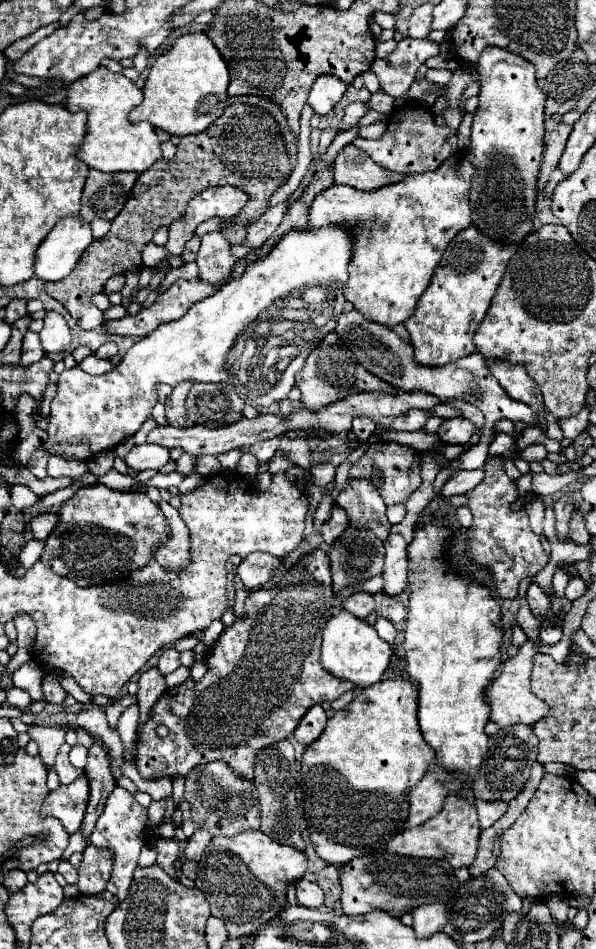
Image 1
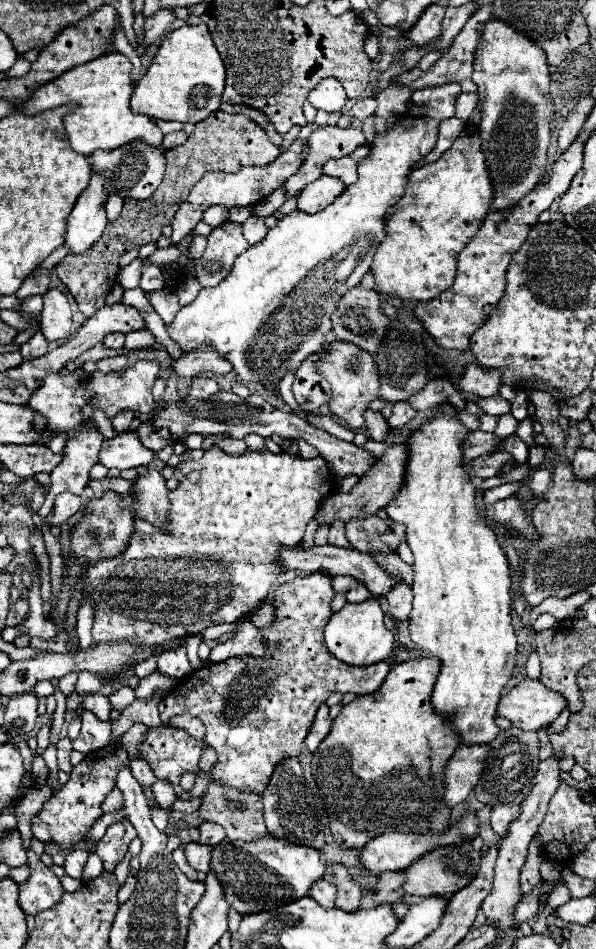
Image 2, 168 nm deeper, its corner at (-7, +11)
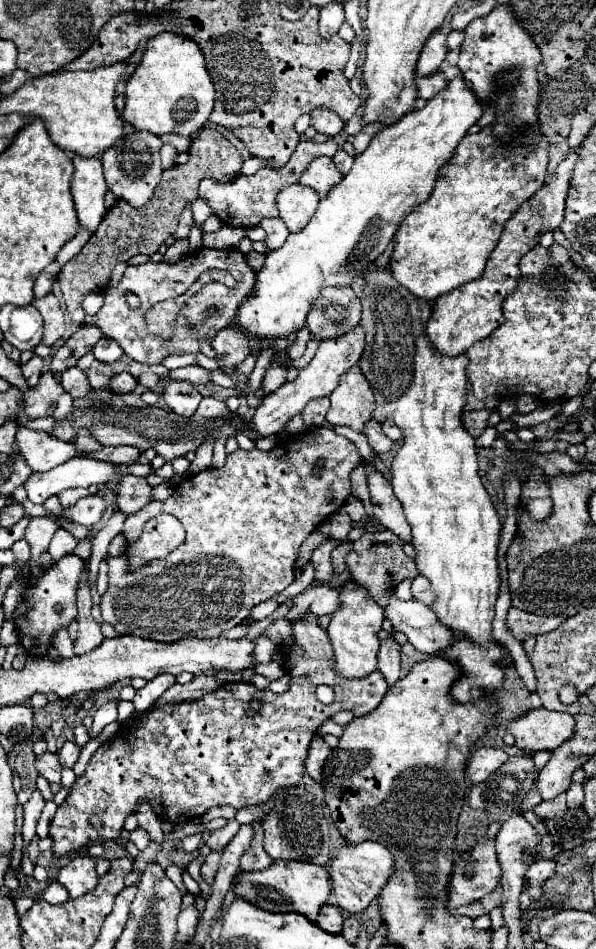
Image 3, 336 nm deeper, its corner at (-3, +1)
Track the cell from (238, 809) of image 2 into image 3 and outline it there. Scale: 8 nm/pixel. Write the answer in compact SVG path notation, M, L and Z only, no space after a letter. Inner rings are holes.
M253 821L251 827L255 831L255 835L253 835L255 839L251 841L249 849L241 855L241 869L243 871L259 871L259 869L269 867L273 863L273 859L263 849L263 827L261 827L261 821Z

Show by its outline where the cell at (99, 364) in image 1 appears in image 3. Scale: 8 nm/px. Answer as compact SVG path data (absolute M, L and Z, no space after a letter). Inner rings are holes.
M119 373L109 381L109 389L117 391L117 393L127 393L135 387L137 387L137 379L131 373Z

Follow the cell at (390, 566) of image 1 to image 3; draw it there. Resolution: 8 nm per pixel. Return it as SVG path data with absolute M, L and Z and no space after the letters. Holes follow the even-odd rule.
M391 631L389 637L381 641L381 647L379 647L379 671L385 675L389 685L393 685L401 677L401 665L399 665L401 645L395 641L393 633L395 631Z

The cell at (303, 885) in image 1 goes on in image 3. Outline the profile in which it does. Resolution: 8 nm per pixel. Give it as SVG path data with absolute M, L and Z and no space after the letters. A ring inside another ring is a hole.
M327 903L327 905L323 905L321 911L319 911L317 925L319 925L321 929L329 931L329 933L339 933L339 931L341 931L341 925L343 925L343 915L341 915L341 911L339 911L335 905Z

